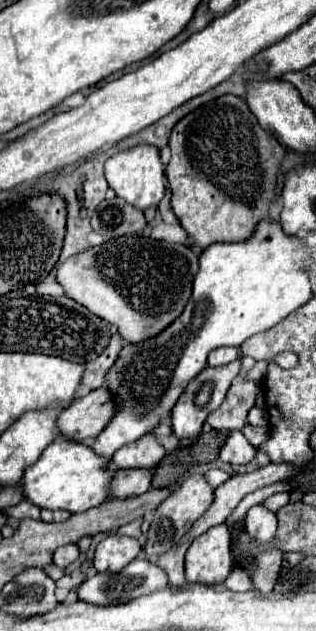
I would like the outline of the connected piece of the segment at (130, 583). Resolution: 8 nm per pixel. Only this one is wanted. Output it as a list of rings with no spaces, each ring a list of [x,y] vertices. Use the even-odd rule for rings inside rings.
[[[136,557],[120,573],[94,573],[78,589],[78,599],[94,605],[112,605],[136,599],[168,585],[168,575],[156,563]]]

